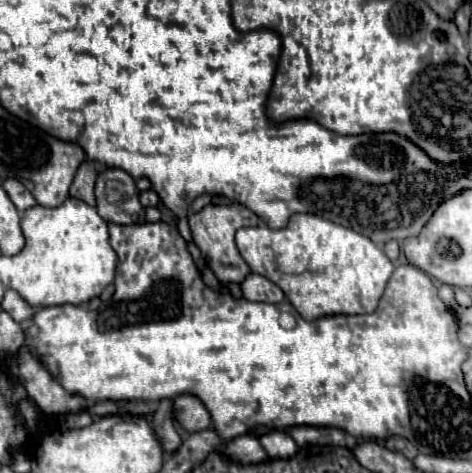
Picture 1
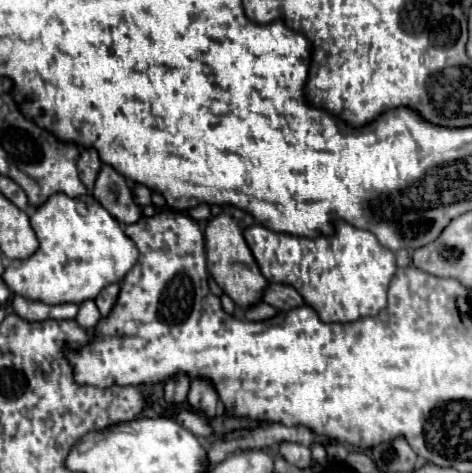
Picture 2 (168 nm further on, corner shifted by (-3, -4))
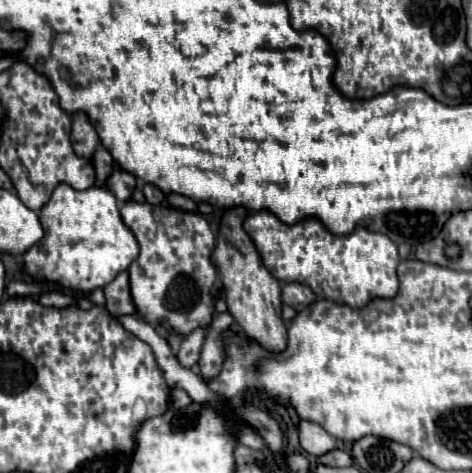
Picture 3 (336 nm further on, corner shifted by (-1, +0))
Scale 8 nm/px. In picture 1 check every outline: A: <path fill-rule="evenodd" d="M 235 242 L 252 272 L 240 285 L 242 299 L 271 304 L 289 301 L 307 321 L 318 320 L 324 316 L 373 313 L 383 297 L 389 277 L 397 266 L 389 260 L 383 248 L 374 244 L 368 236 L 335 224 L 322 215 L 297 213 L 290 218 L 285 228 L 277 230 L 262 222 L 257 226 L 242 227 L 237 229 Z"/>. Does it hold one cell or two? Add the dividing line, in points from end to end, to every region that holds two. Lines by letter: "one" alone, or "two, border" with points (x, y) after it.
A: two, border (252, 273), (268, 277), (282, 291), (286, 300)

